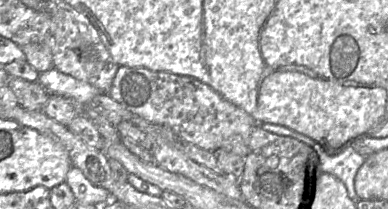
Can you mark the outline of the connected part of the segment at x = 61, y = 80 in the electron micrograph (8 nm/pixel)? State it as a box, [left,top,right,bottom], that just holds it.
[37,68,102,104]

